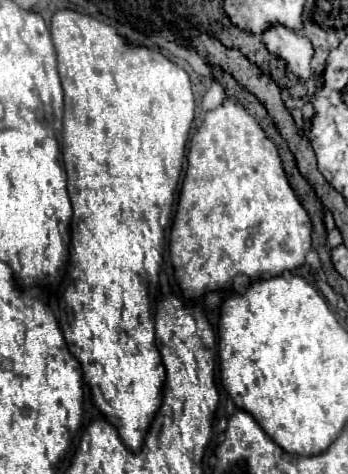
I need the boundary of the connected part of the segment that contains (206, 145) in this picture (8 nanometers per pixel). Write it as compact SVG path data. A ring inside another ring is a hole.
M225 100L219 108L207 112L203 126L191 138L191 156L187 154L187 172L185 172L185 180L183 180L179 202L177 202L177 214L175 214L173 226L171 226L169 250L171 250L173 268L175 268L175 280L187 298L199 298L207 290L229 288L233 276L237 276L237 274L247 274L251 278L271 278L271 276L277 276L281 272L291 272L303 264L303 260L305 260L303 252L311 250L311 220L287 182L287 176L285 176L283 164L281 164L281 156L279 156L275 144L271 140L267 140L265 132L257 124L257 120L253 116L249 116L247 110L237 100Z

